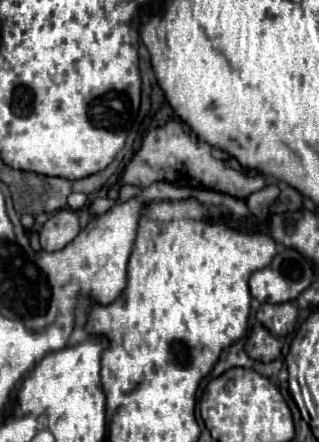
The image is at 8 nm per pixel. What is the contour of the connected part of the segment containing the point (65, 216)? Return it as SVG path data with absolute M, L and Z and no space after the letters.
M65 209L51 215L39 231L41 247L45 251L59 251L69 245L79 233L79 219L73 211Z

